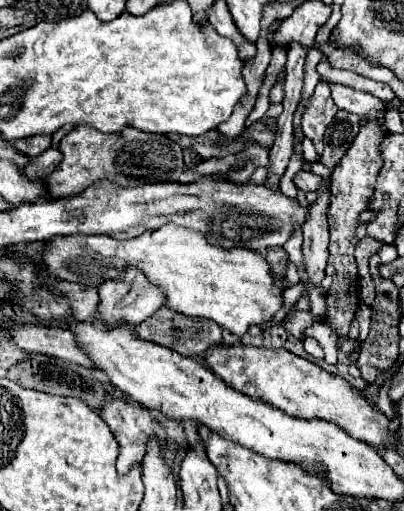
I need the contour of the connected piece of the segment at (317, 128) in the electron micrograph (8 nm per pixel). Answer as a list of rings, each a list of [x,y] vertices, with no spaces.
[[[320,81],[302,115],[302,131],[308,139],[312,139],[318,155],[324,149],[324,133],[326,133],[326,127],[330,125],[330,121],[334,119],[336,111],[338,111],[338,107],[334,105],[334,101],[330,97],[330,85],[326,81]]]

